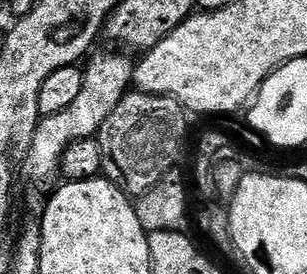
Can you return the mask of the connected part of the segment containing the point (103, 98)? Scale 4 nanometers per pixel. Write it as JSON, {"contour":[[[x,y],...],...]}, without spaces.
{"contour":[[[126,54],[99,55],[91,64],[86,64],[83,76],[85,85],[81,87],[81,94],[62,113],[45,115],[40,118],[37,133],[33,133],[33,145],[29,145],[29,153],[23,158],[21,171],[31,179],[47,179],[50,175],[60,174],[61,157],[73,141],[96,138],[105,125],[105,117],[117,109],[133,83],[133,63]]]}

